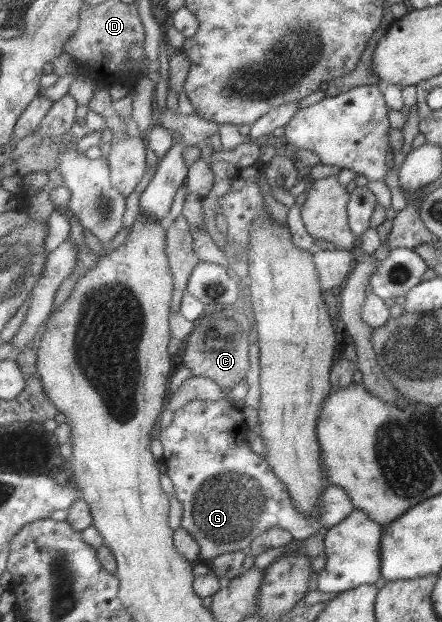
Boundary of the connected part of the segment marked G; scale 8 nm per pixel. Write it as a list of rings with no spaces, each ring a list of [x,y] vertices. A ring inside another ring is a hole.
[[[220,398],[216,401],[191,399],[180,409],[173,411],[170,425],[155,431],[155,436],[163,449],[160,466],[170,479],[174,496],[182,508],[180,528],[195,538],[199,547],[199,557],[205,562],[229,551],[246,551],[257,535],[272,527],[289,531],[294,540],[306,539],[320,529],[328,530],[329,527],[337,525],[354,509],[346,492],[340,487],[327,484],[326,489],[322,489],[319,493],[318,514],[320,517],[308,519],[302,513],[298,513],[290,501],[288,491],[275,478],[268,463],[263,457],[250,451],[247,445],[247,430],[241,406]]]

